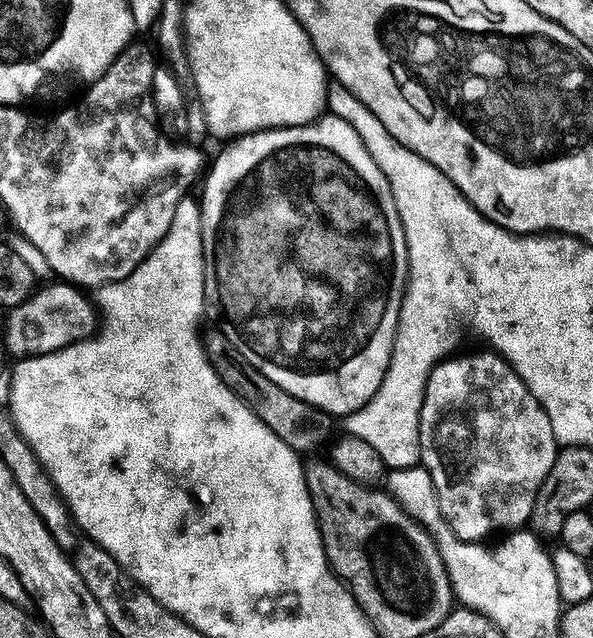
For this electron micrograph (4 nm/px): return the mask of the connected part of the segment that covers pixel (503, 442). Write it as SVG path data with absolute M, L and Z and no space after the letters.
M495 351L472 352L469 356L449 355L433 365L432 373L428 375L425 384L424 397L420 407L420 463L430 474L430 482L434 482L434 490L438 494L438 506L446 518L446 522L463 540L475 540L477 542L488 538L491 532L499 528L503 530L520 530L532 519L534 502L546 474L550 474L550 466L554 466L554 458L558 451L558 445L554 438L554 430L550 426L550 418L546 418L546 410L530 394L530 390L522 382L522 378L511 366L504 361L504 357Z

